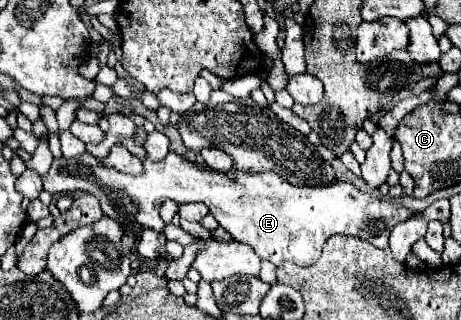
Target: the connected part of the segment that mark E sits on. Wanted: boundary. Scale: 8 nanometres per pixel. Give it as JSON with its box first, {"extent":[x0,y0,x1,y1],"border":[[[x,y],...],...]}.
{"extent":[43,151,415,267],"border":[[[173,151],[165,157],[165,161],[157,161],[157,163],[145,161],[143,165],[145,165],[145,173],[141,177],[129,177],[129,175],[125,175],[113,167],[105,167],[99,157],[93,157],[89,153],[83,153],[79,157],[71,157],[71,159],[61,157],[61,159],[55,159],[49,173],[43,175],[43,187],[51,195],[73,193],[73,191],[93,193],[99,199],[101,209],[107,217],[111,217],[119,223],[134,222],[143,225],[143,227],[161,231],[161,233],[163,233],[165,223],[159,219],[159,207],[165,199],[173,199],[175,203],[197,203],[197,201],[201,201],[215,215],[219,225],[225,227],[233,235],[235,241],[253,247],[261,259],[267,259],[273,265],[281,265],[285,261],[301,265],[301,267],[313,265],[319,259],[321,247],[325,245],[325,241],[337,233],[353,235],[353,237],[357,235],[361,239],[367,239],[377,249],[387,249],[391,229],[397,223],[403,223],[415,215],[415,211],[411,211],[407,207],[395,205],[393,201],[377,199],[375,195],[363,193],[355,185],[343,183],[343,181],[337,181],[329,187],[293,187],[283,177],[277,177],[277,173],[241,173],[241,171],[237,171],[237,181],[231,181],[229,173],[205,171],[205,169],[197,167],[195,163],[175,155]]]}

